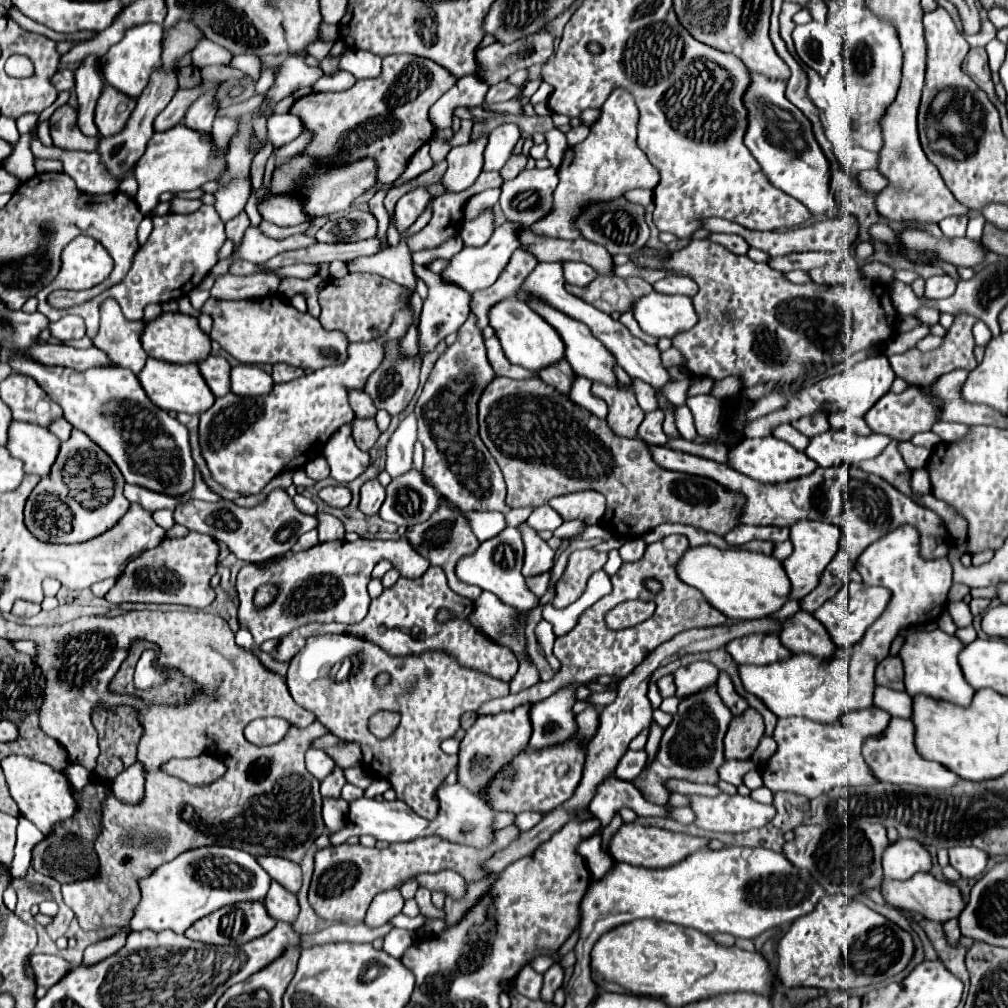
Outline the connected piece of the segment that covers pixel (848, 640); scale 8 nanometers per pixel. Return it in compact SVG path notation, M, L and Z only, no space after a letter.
M874 588L874 592L878 592L878 598L874 596L874 610L868 610L868 616L850 614L848 598L836 600L836 596L830 598L828 602L824 602L816 610L816 618L828 628L828 634L836 646L852 648L854 644L858 644L862 640L866 630L882 616L892 594L886 588L878 588L878 590Z

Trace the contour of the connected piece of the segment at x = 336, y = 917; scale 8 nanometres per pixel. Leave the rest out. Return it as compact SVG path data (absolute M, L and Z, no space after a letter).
M514 824L496 830L494 844L486 850L472 850L468 846L446 842L438 836L416 838L414 842L404 842L404 844L390 844L384 850L366 848L362 844L356 844L356 846L340 844L340 846L324 848L324 850L318 850L314 858L316 868L314 868L308 900L314 912L324 920L362 922L372 898L378 892L400 888L404 882L414 880L418 874L454 870L468 884L484 880L488 876L488 872L484 870L484 862L492 858L498 850L506 848L519 834L520 830Z

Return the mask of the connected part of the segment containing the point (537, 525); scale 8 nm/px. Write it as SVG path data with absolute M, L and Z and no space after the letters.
M540 506L540 508L536 508L532 514L530 514L530 518L526 520L534 530L556 530L564 520L560 518L560 514L556 514L550 506Z

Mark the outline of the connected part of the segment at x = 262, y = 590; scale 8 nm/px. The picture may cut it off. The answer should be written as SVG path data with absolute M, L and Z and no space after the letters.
M260 586L258 592L256 592L256 596L254 596L254 602L256 602L258 606L266 606L268 602L272 602L274 592L276 592L274 586Z

